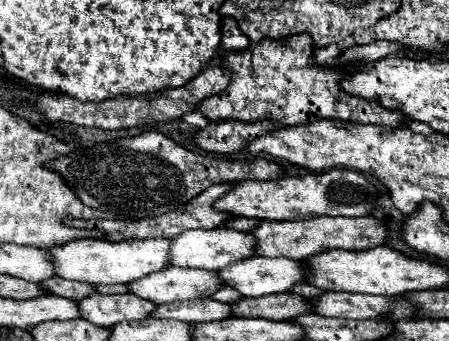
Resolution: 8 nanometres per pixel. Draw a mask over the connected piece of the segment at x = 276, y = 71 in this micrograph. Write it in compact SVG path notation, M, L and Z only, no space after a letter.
M292 35L282 39L262 39L260 43L250 43L242 51L224 51L224 59L220 61L220 67L230 73L228 87L204 99L198 103L198 111L206 115L208 121L224 121L224 119L236 119L244 123L256 123L262 119L270 119L278 125L300 125L300 123L316 123L320 119L340 119L346 123L372 123L372 125L388 125L388 127L400 127L404 123L404 117L396 111L388 111L380 107L378 103L368 103L360 97L352 97L344 93L338 87L338 81L344 77L344 69L322 69L312 59L312 37L310 35Z

